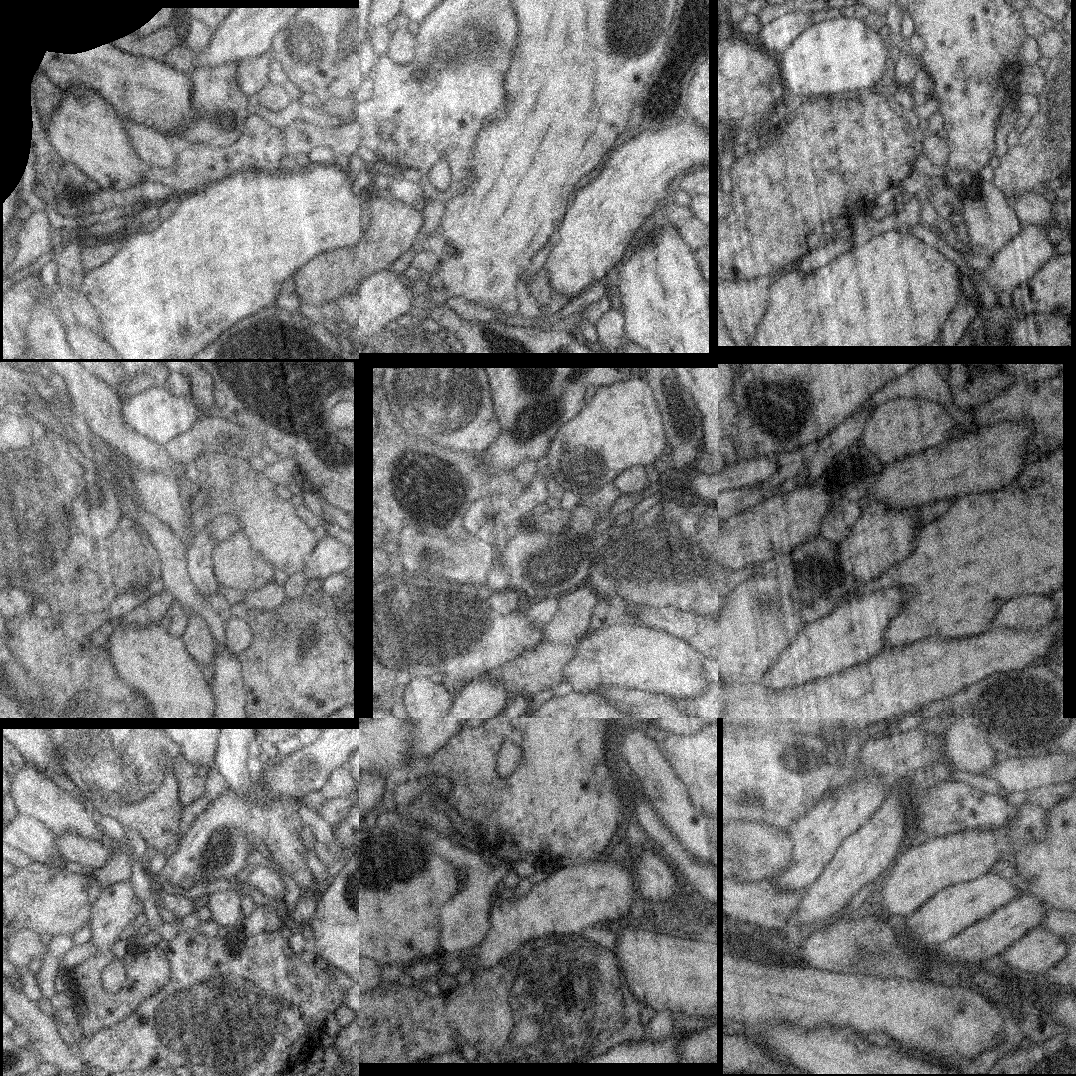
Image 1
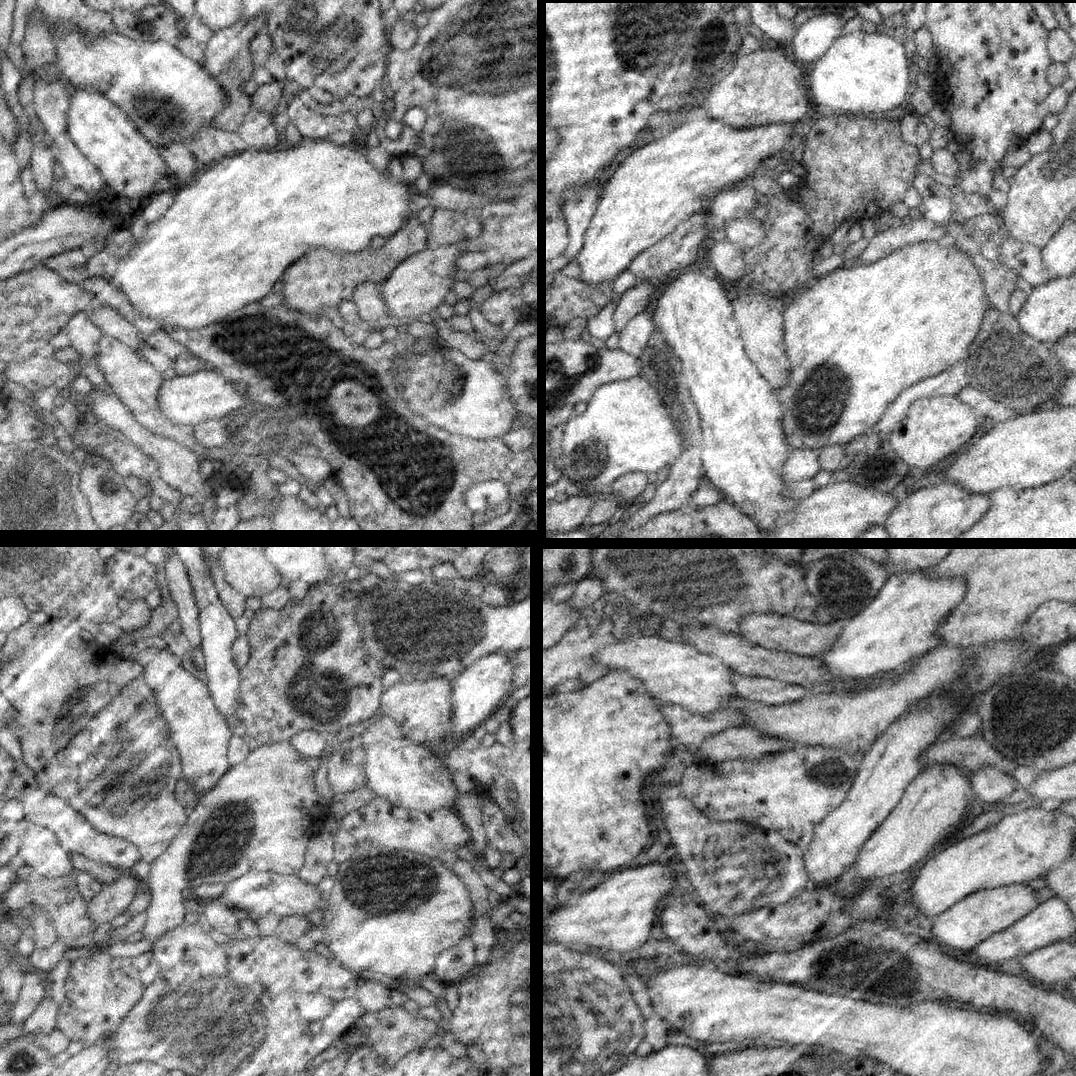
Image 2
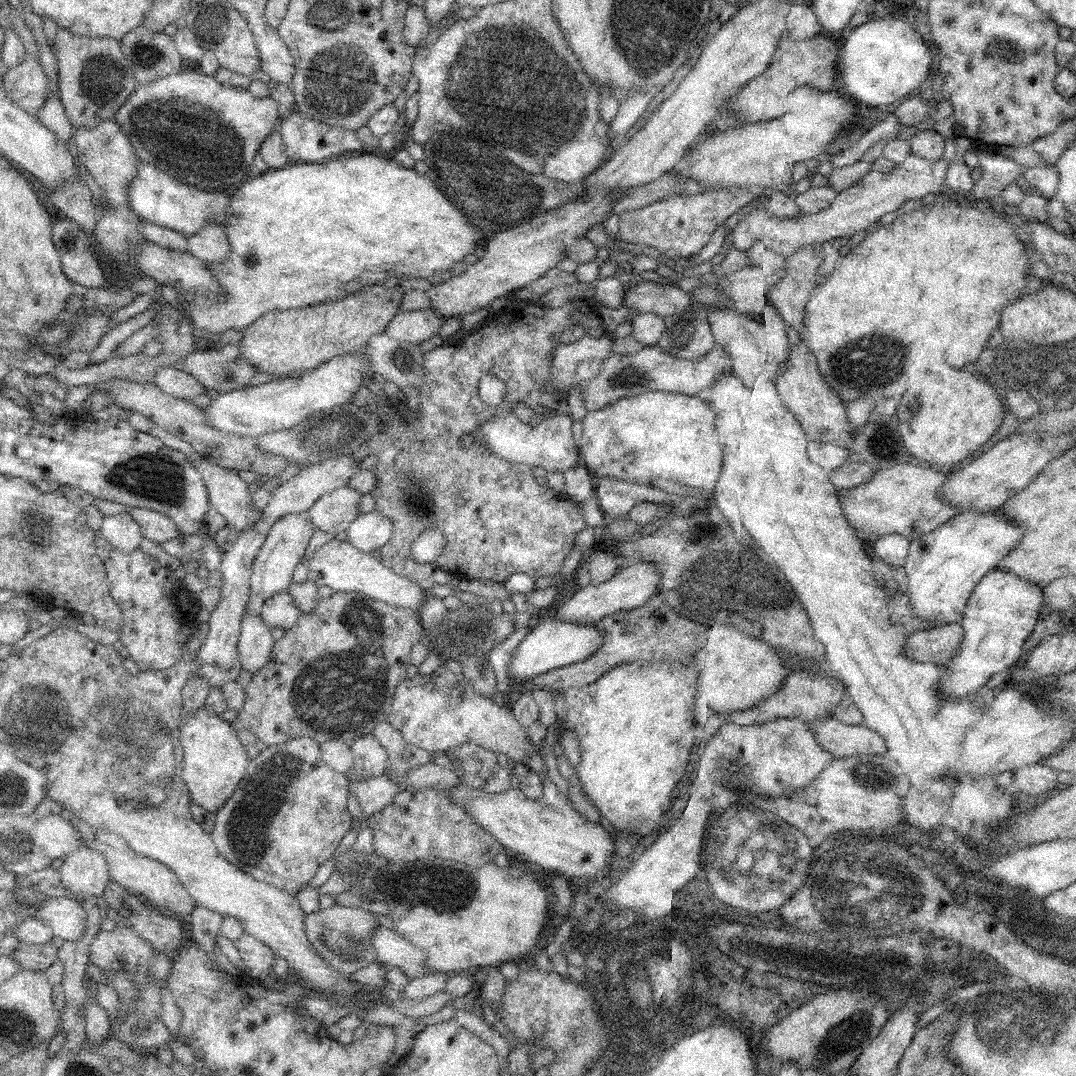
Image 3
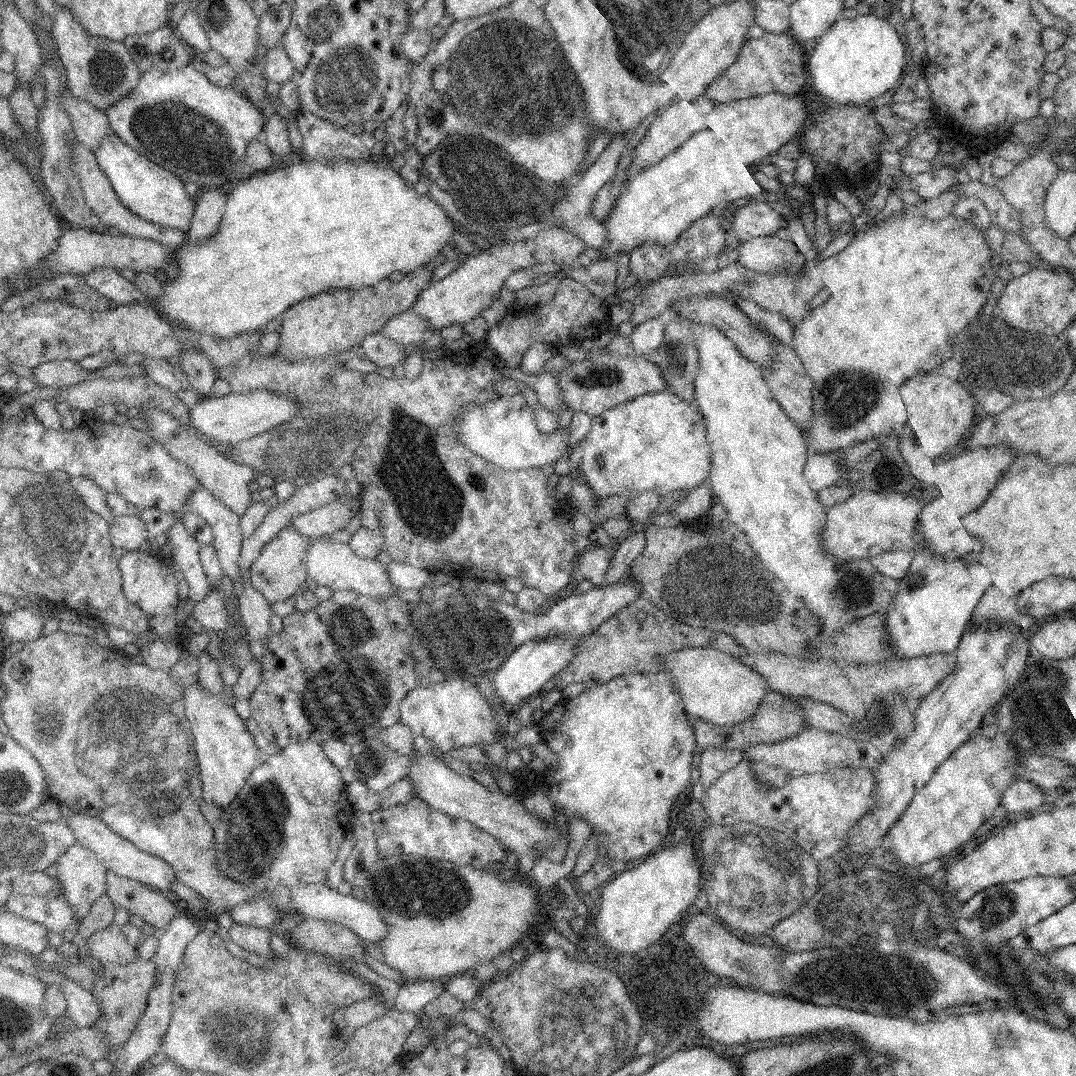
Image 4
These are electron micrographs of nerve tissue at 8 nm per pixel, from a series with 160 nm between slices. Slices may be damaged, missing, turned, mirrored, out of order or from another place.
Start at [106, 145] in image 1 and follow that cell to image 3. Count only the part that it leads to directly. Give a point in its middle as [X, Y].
[155, 197]

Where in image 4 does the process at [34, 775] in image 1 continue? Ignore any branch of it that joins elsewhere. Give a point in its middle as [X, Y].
[126, 860]

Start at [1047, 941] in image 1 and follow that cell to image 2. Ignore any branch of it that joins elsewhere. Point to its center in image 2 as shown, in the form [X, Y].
[1060, 962]

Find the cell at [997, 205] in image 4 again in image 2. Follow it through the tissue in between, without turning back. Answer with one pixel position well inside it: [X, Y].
[966, 205]

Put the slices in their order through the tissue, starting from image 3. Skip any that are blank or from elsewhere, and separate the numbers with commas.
3, 4, 2, 1

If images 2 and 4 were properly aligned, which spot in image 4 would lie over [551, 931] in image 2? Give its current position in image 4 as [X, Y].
[555, 933]

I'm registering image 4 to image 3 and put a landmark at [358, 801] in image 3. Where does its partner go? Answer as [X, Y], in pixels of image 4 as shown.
[368, 804]

